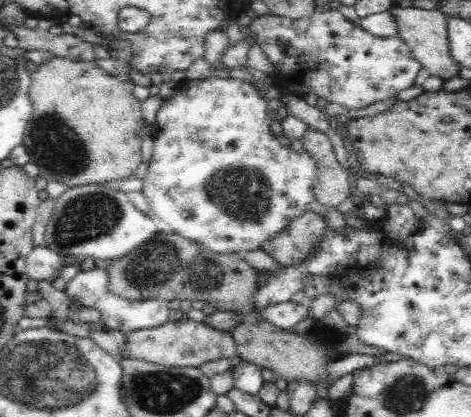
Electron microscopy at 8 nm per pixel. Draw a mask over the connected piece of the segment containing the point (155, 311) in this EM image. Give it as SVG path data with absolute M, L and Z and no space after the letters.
M78 268L66 283L64 292L74 304L93 307L96 311L99 311L100 318L98 323L122 333L156 328L168 323L168 315L170 315L171 310L170 306L168 306L168 301L157 299L130 301L120 297L112 293L112 290L108 290L108 271L104 271L104 269L80 271L80 268Z

